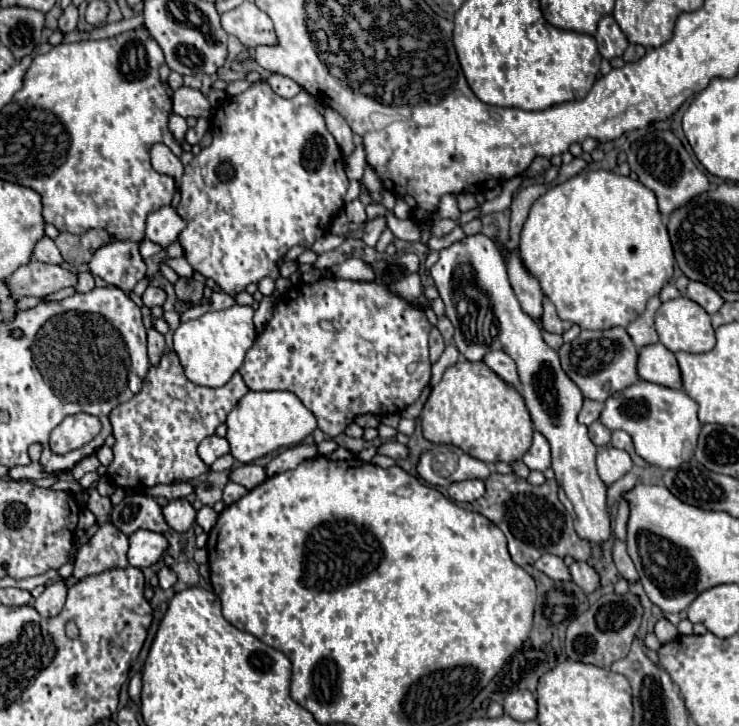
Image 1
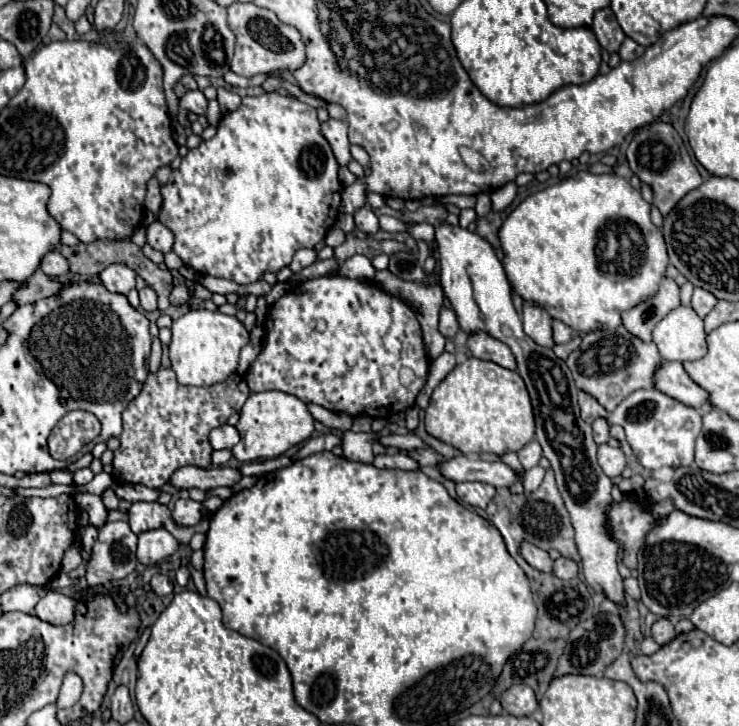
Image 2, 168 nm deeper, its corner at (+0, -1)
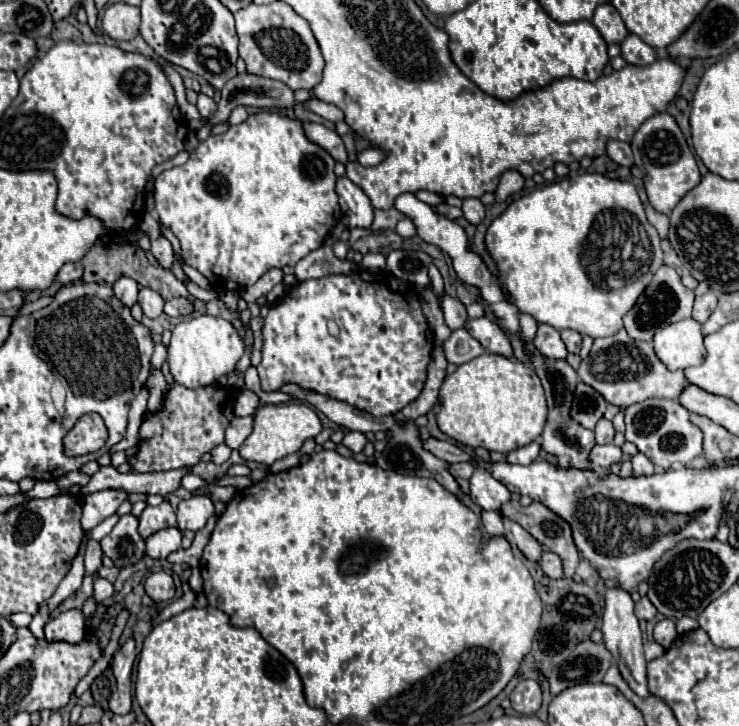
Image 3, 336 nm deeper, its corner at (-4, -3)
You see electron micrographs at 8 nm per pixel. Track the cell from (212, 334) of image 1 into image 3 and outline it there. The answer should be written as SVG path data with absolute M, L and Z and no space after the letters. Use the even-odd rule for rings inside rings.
M203 314L191 320L183 320L173 328L167 362L175 382L179 382L185 388L199 388L217 382L219 378L233 372L243 352L245 352L245 342L231 322Z

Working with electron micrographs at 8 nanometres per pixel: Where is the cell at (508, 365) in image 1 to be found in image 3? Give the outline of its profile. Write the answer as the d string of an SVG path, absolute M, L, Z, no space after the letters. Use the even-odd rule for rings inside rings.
M477 318L477 320L467 320L465 330L485 348L485 352L499 354L505 358L513 358L513 348L507 338L507 334L489 318Z

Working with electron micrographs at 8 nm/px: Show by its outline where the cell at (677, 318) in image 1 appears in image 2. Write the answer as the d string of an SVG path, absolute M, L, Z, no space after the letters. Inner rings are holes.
M689 306L671 310L655 326L653 342L657 344L663 360L669 362L699 360L707 354L703 320Z

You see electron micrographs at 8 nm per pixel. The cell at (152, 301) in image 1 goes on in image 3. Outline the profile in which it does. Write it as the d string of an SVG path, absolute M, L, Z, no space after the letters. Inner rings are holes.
M141 288L139 290L139 304L143 308L143 314L147 318L159 318L163 314L163 298L151 290L151 288Z

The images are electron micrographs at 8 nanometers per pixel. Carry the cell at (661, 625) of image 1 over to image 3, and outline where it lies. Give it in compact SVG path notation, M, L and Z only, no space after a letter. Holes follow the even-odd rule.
M665 618L665 620L659 620L655 624L655 630L653 630L653 636L655 640L663 646L663 648L669 648L673 644L673 640L677 638L677 630L675 630L675 622Z

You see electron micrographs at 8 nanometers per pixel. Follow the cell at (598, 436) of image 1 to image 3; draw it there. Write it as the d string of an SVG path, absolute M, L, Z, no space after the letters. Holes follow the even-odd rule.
M601 418L595 426L595 438L597 438L597 444L611 444L613 442L613 436L615 436L615 430L613 430L613 424L607 420L607 418Z

